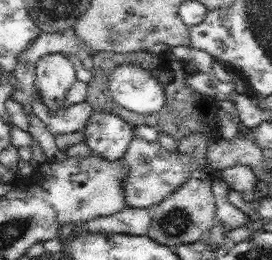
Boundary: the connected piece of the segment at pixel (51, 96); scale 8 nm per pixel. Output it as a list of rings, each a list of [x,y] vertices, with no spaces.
[[[49,53],[37,64],[33,87],[42,96],[42,103],[48,106],[50,113],[58,113],[63,109],[60,101],[64,101],[76,81],[76,71],[69,57],[62,53]]]

